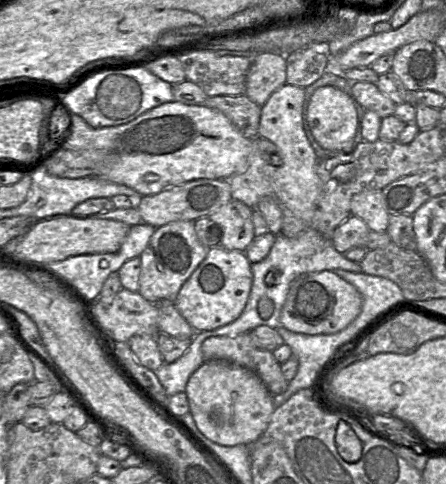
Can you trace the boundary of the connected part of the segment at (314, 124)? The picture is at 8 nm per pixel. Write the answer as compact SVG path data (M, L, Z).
M332 86L316 89L308 105L307 121L314 139L322 148L332 151L341 150L344 153L353 151L357 111L353 99L344 91Z

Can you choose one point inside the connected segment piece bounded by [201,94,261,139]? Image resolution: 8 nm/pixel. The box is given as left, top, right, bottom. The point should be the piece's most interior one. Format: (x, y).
(244, 114)

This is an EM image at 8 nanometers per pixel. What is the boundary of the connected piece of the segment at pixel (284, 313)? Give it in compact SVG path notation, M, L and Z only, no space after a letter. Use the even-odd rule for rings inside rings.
M321 271L297 278L289 289L280 315L280 325L308 335L334 334L350 325L362 310L362 295L334 271Z

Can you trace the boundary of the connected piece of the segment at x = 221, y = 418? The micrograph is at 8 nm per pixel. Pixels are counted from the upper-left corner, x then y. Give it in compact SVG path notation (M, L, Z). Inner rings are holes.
M224 360L205 361L190 376L185 393L199 431L222 446L253 444L265 432L275 410L273 395L255 372Z

